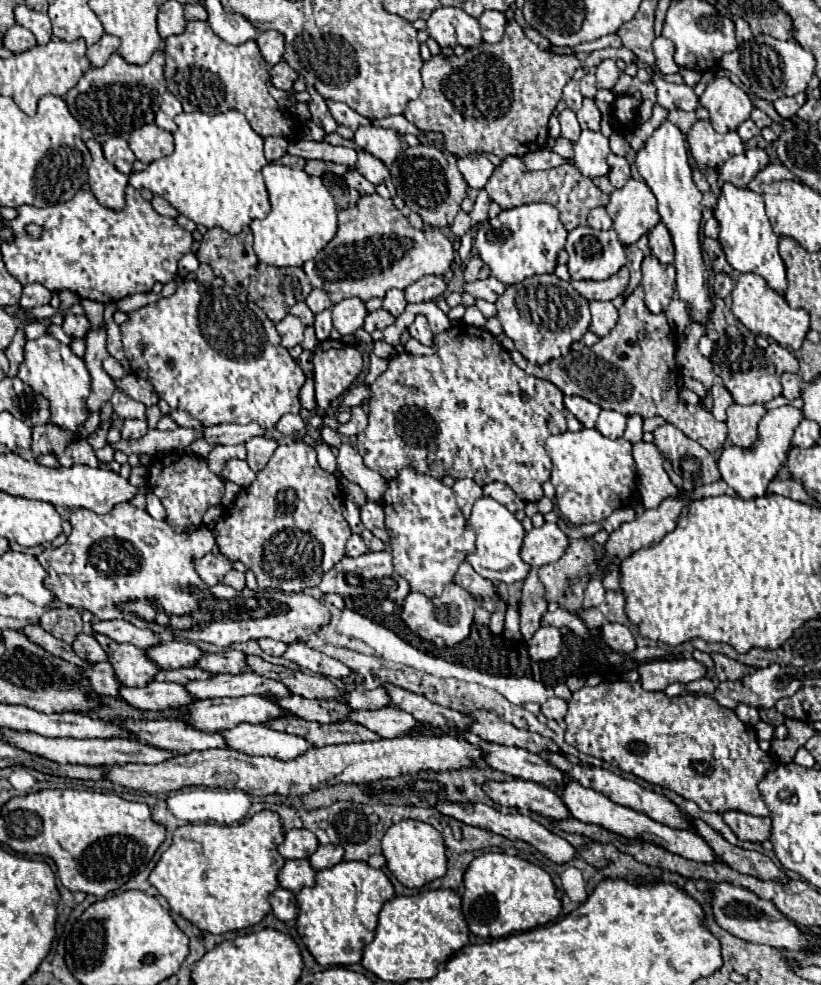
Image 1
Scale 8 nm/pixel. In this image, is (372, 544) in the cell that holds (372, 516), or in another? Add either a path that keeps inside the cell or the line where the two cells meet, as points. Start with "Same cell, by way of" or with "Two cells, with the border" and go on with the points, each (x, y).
Two cells, with the border (364, 529), (368, 529), (368, 531), (371, 531), (375, 536), (377, 536), (377, 538), (380, 538), (385, 543), (386, 549)

